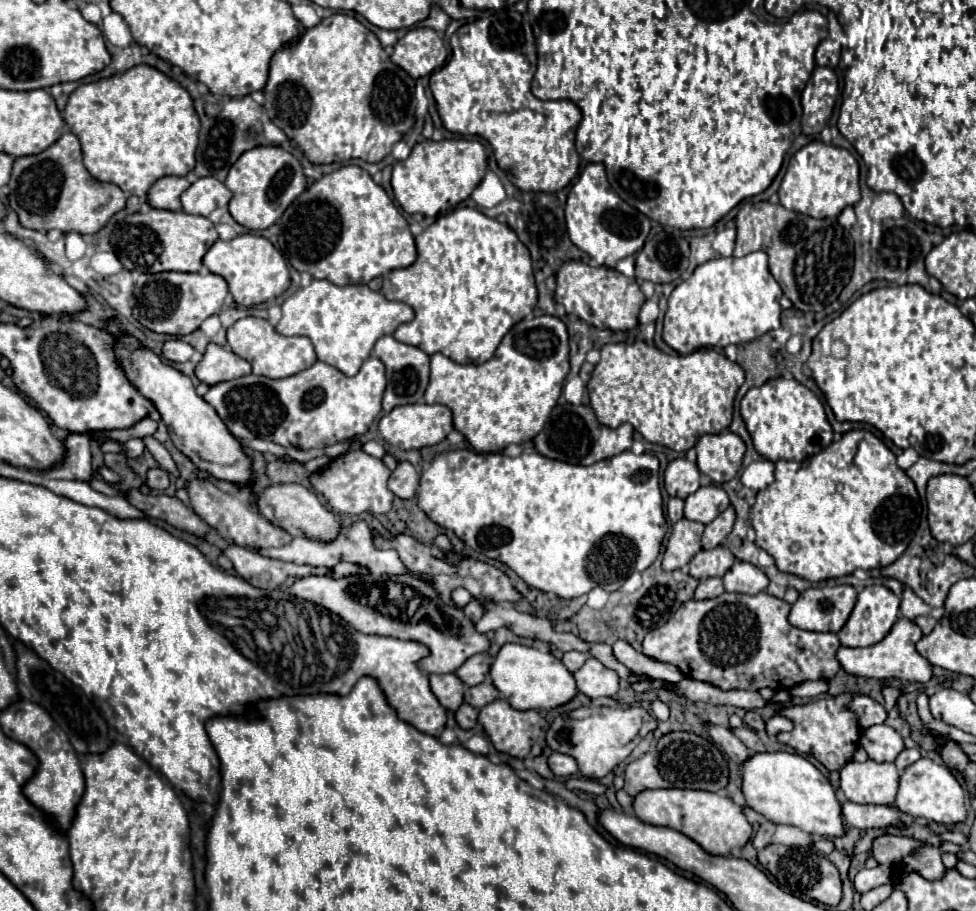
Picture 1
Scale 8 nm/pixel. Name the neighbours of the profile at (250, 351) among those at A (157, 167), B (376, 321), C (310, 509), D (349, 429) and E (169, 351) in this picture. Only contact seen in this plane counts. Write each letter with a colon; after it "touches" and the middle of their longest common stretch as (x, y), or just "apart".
A: apart
B: touches (298, 335)
C: apart
D: touches (283, 377)
E: apart

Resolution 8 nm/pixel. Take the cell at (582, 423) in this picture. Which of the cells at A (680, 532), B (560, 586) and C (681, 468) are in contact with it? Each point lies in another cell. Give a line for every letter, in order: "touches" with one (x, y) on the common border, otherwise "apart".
A: apart
B: touches (579, 464)
C: apart

